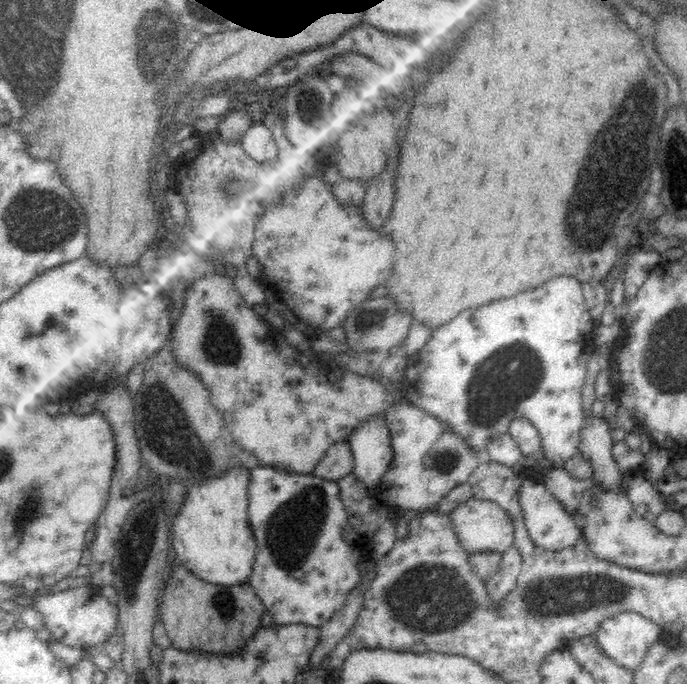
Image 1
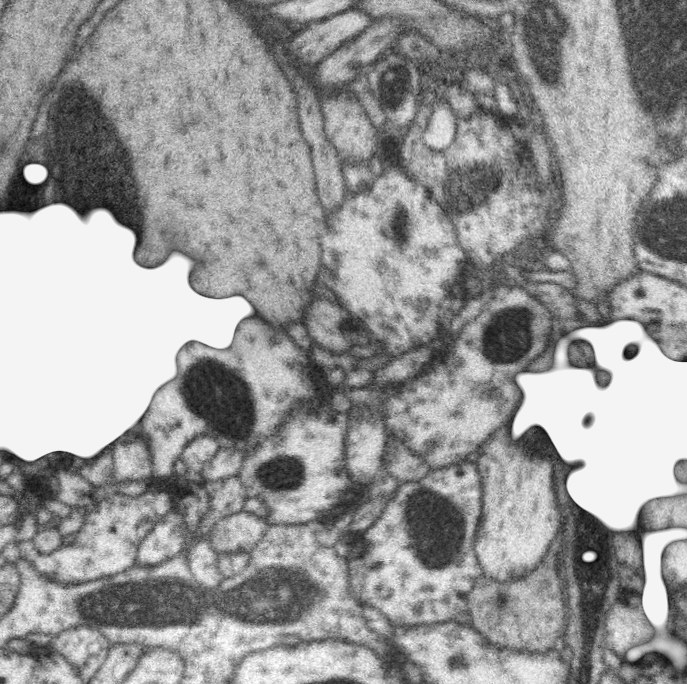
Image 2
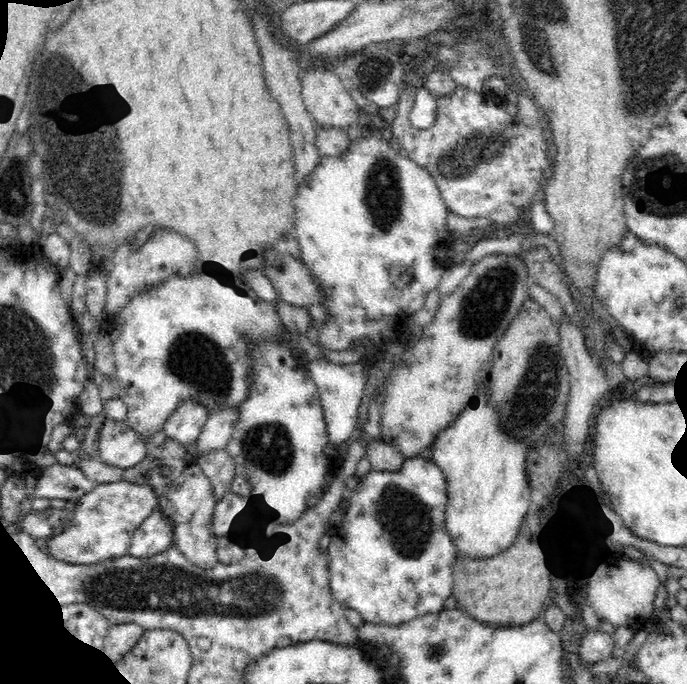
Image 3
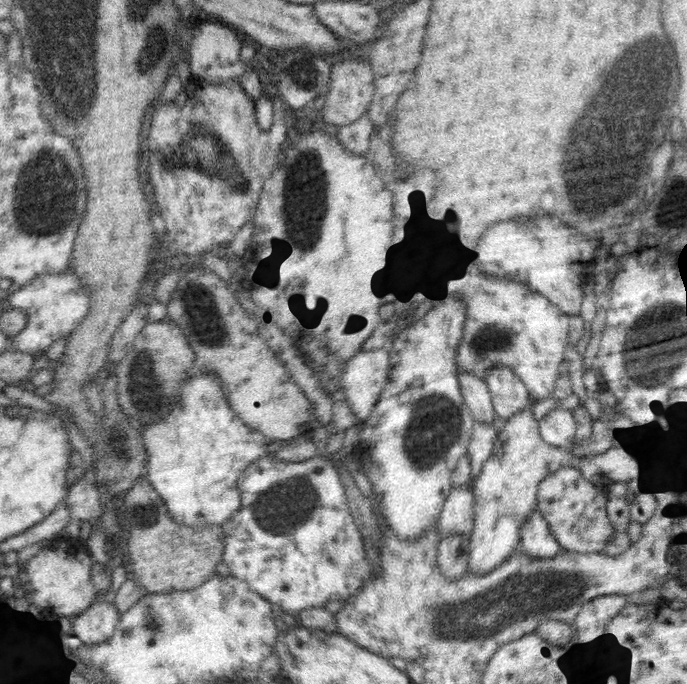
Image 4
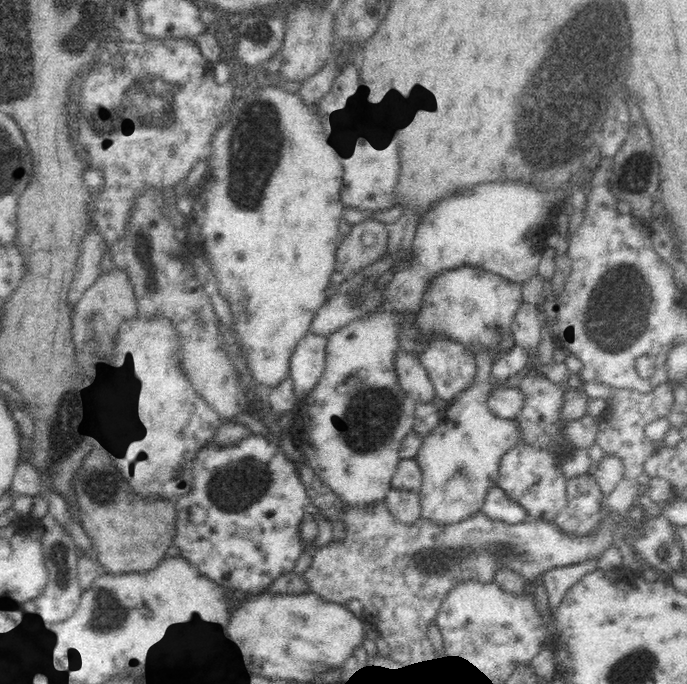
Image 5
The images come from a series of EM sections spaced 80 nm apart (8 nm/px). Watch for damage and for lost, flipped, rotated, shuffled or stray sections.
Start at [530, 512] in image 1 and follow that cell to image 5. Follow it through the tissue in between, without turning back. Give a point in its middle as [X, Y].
[497, 507]

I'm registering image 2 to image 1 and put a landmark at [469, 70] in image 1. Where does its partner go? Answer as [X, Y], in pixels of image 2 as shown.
[246, 82]

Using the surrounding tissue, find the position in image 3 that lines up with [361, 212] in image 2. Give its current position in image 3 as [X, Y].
[343, 187]

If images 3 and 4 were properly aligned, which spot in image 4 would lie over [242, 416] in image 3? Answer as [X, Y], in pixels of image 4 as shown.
[460, 392]

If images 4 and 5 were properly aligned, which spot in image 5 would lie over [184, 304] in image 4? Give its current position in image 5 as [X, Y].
[132, 257]

